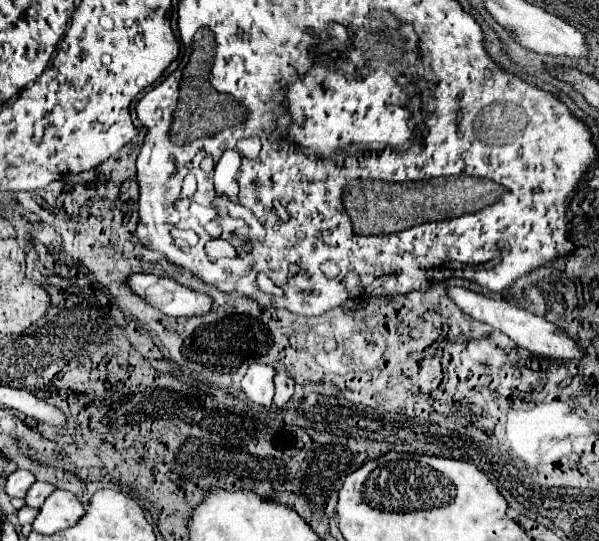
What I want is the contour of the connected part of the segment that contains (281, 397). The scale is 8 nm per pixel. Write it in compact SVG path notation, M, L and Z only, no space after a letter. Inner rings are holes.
M278 372L274 378L274 384L276 384L274 404L276 408L284 408L286 402L294 396L294 380L290 380L290 376L286 376L284 372Z

